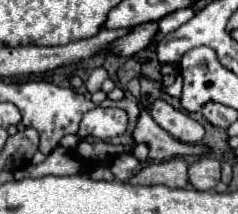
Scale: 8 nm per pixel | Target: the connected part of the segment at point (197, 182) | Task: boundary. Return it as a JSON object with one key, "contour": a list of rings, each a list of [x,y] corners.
{"contour":[[[204,157],[190,165],[188,169],[190,185],[200,191],[210,191],[220,181],[220,161],[212,157]]]}

